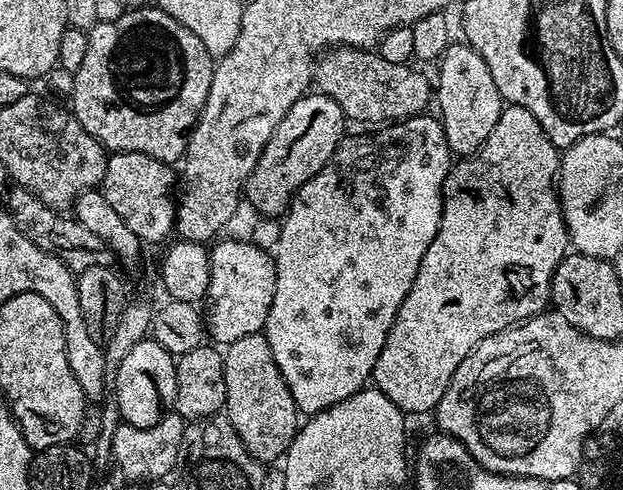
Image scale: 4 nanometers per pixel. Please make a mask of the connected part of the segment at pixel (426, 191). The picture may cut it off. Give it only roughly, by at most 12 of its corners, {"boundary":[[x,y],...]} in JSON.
{"boundary":[[424,112],[344,137],[275,242],[300,415],[372,381],[453,165]]}

